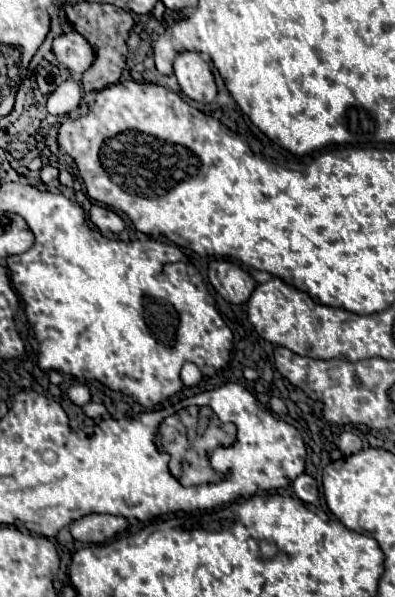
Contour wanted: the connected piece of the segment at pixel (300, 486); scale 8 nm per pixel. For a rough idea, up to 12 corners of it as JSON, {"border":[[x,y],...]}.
{"border":[[305,473],[293,481],[303,503],[317,503],[317,481]]}

